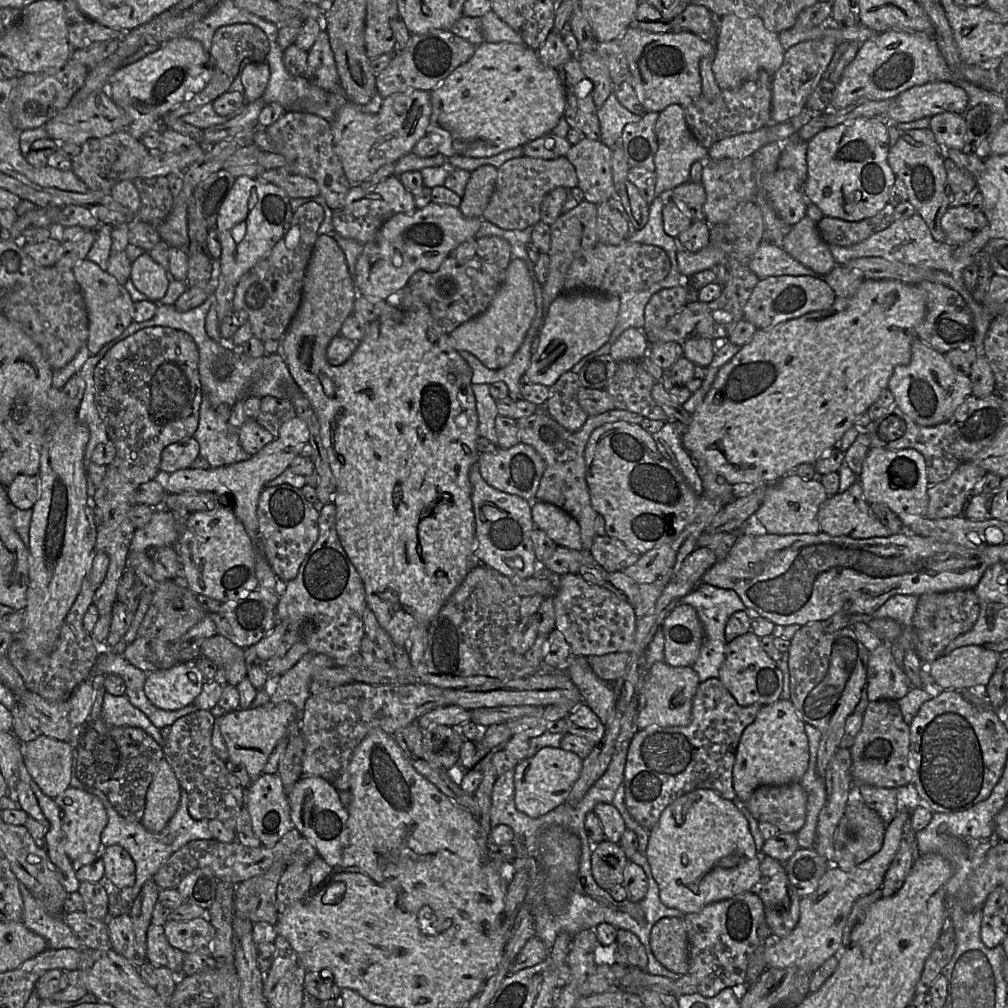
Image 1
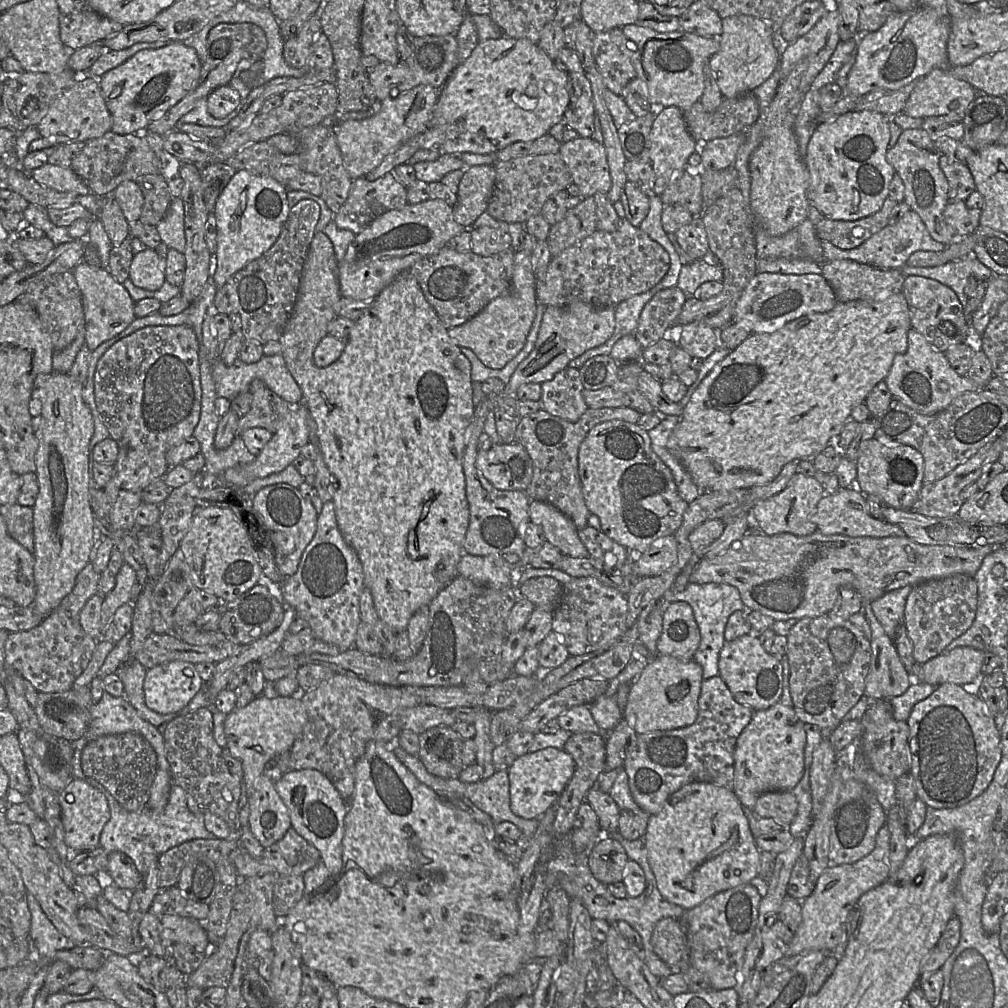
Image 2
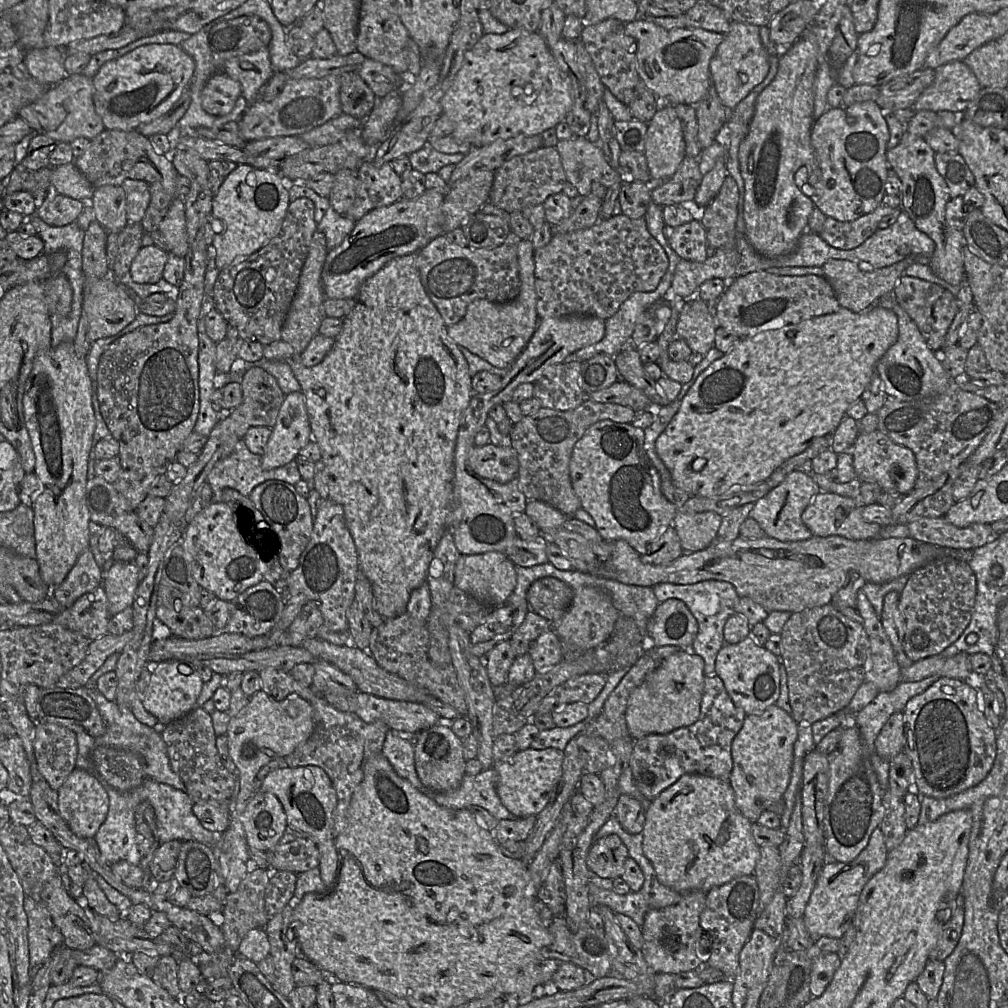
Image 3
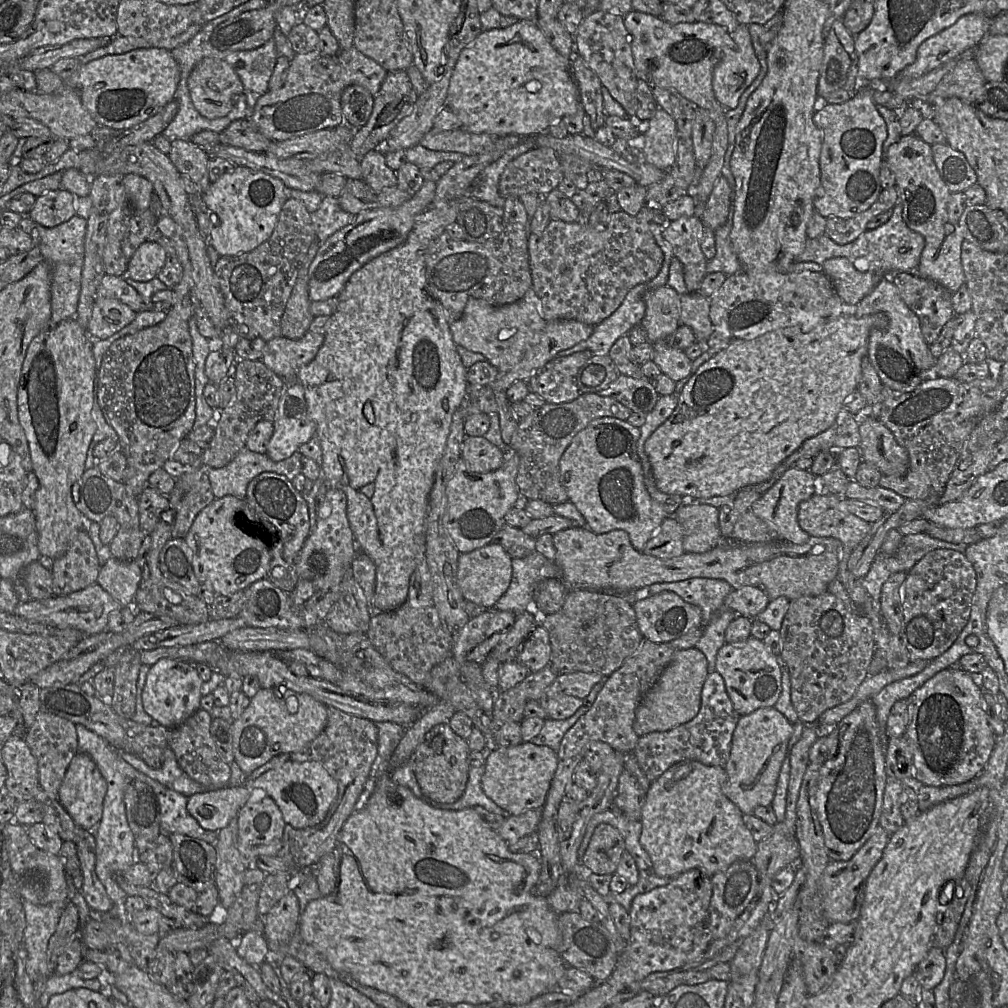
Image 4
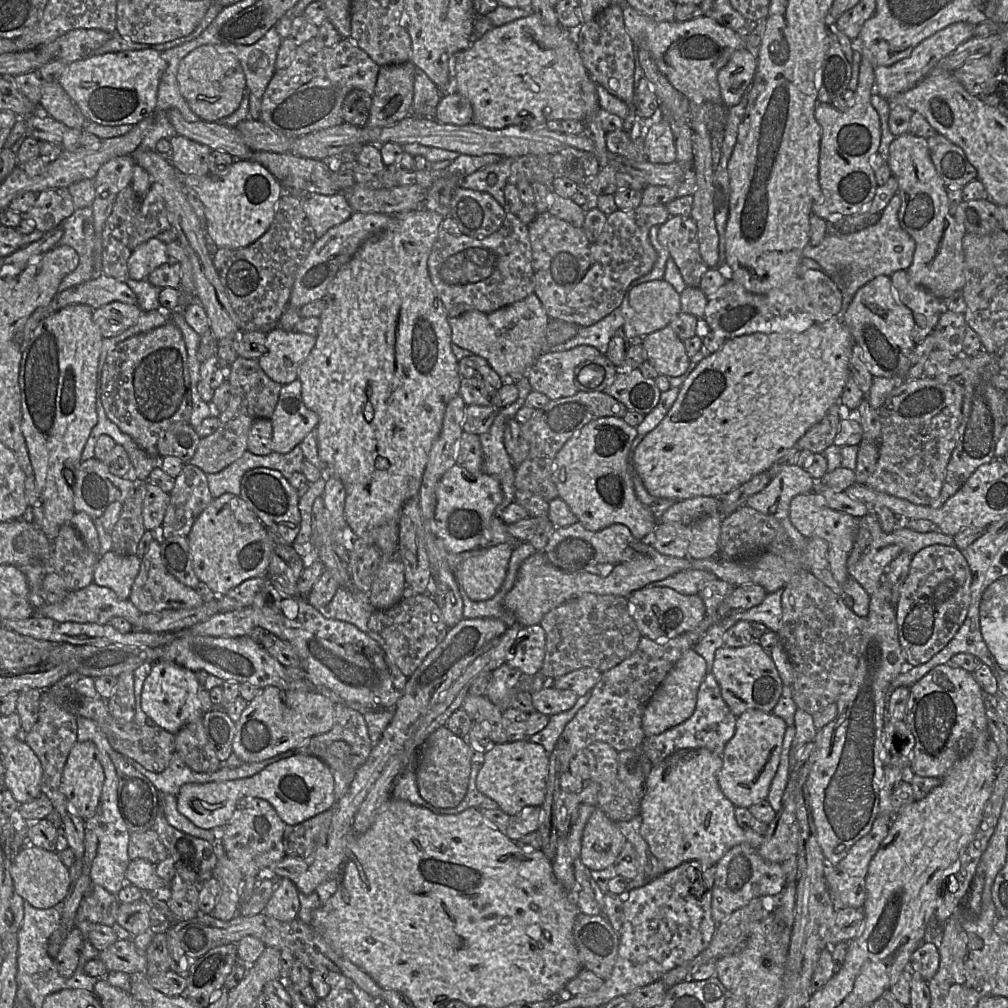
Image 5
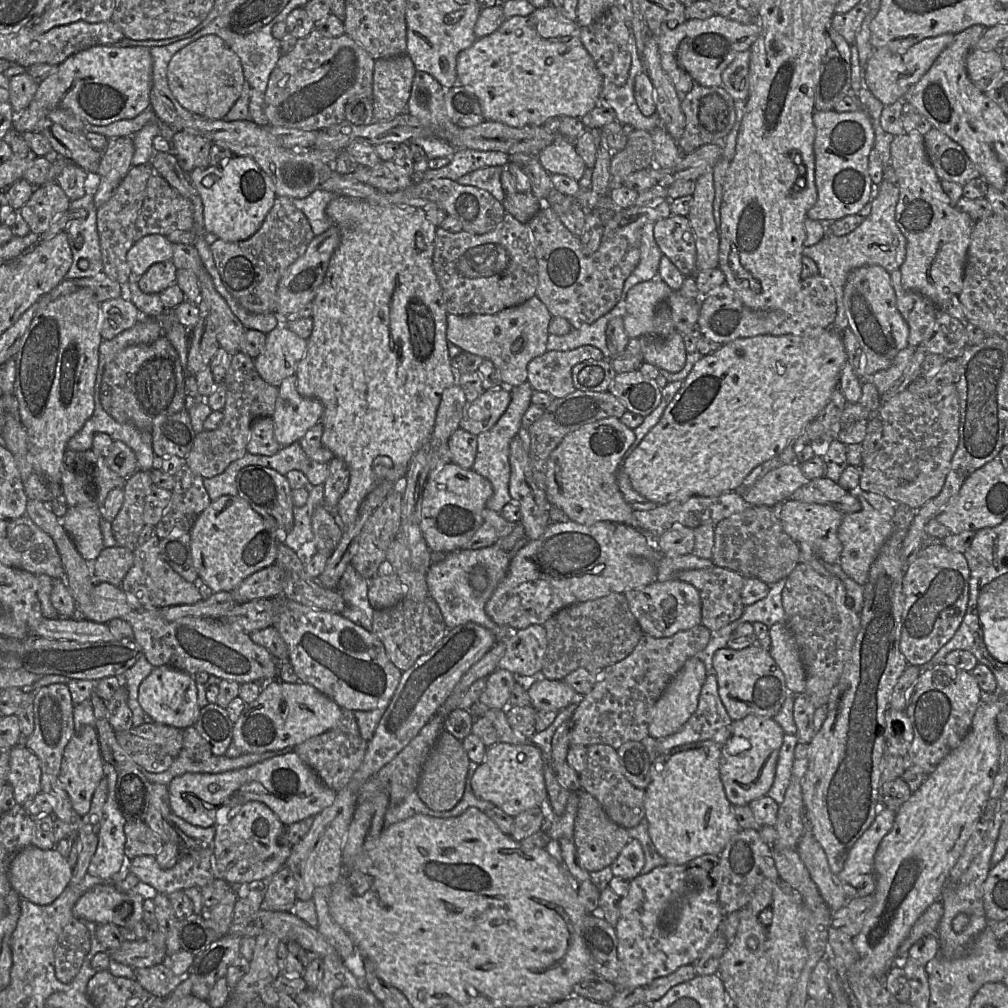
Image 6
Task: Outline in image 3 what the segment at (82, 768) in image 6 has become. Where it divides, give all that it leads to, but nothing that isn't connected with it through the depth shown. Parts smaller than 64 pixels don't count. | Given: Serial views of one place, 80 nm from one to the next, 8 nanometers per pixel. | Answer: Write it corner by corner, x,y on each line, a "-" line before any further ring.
76,767
58,790
58,806
75,835
95,838
107,817
109,797
95,777

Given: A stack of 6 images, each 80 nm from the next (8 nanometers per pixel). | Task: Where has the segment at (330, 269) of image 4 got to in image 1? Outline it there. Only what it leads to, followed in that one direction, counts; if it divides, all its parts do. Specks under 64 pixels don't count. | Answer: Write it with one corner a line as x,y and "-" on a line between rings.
433,202
412,213
393,215
382,225
375,239
363,245
353,274
357,296
392,302
393,295
406,287
416,271
437,271
452,250
474,238
482,221
483,217
464,217
458,207

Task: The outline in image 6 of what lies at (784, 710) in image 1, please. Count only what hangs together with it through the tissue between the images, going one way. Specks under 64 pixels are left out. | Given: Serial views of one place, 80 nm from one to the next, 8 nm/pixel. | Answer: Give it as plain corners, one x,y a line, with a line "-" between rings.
748,715
733,721
730,736
721,746
720,779
732,805
748,805
767,795
773,784
784,731
772,718

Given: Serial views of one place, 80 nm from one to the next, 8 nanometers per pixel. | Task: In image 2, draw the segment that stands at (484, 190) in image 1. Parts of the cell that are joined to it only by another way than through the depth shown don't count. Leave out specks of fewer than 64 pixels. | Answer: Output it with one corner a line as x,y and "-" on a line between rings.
493,165
466,167
460,180
457,201
452,207
454,220
469,229
487,210
491,199
496,168

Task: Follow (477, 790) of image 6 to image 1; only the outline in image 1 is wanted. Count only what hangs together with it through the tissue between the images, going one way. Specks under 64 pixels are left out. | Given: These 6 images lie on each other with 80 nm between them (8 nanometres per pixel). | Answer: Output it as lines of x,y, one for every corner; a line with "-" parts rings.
545,747
534,756
519,761
514,768
514,800
517,810
537,818
564,804
581,774
582,765
583,760
577,754
560,747

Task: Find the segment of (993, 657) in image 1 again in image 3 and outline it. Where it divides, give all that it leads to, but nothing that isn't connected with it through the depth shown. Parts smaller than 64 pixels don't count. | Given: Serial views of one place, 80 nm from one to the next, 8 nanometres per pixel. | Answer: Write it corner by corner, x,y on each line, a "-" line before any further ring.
960,652
951,657
939,654
914,662
910,667
902,669
901,682
916,682
933,675
965,681
971,672
968,653

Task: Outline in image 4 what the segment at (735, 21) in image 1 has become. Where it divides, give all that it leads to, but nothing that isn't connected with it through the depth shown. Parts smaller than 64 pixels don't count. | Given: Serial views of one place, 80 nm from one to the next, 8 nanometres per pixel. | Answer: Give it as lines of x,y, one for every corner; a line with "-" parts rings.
740,24
731,33
734,48
723,48
722,57
713,69
712,88
717,101
725,109
735,109
743,92
751,85
760,72
760,63
755,54
747,25

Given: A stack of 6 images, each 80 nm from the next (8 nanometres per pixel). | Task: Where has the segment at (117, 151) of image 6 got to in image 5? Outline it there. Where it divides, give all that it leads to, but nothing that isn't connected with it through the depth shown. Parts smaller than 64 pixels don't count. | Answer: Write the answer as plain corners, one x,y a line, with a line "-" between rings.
132,155
115,157
104,163
93,178
95,195
104,191
117,195
130,185
134,165

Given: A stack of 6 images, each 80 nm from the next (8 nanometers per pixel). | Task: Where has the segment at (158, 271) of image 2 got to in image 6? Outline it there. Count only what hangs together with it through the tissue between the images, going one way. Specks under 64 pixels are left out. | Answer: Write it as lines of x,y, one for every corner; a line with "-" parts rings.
150,234
135,241
127,253
127,262
134,277
142,276
153,264
171,260
173,243
165,235

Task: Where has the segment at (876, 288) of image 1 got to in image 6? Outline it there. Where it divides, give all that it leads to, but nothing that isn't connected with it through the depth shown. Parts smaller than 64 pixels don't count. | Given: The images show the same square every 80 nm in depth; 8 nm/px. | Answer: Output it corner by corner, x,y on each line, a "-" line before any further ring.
833,328
820,333
809,333
802,336
793,335
758,335
738,338
722,345
716,352
703,356
695,363
691,372
683,381
681,388
666,407
659,422
644,436
638,446
623,461
622,468
627,474
631,486
647,500
658,505
671,502
682,502
693,496
719,496
740,489
744,479
758,465
779,456
787,445
812,422
827,405
833,391
839,387
842,367
848,355
842,340
842,334

